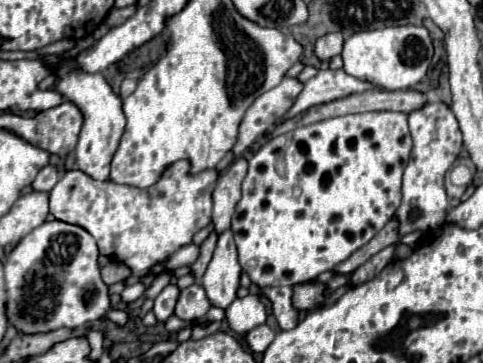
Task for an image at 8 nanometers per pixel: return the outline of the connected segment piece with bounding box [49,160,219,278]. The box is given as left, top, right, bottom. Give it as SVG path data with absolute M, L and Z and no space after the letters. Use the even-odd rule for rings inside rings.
M177 160L167 166L161 178L149 188L121 186L111 180L97 182L73 168L67 170L49 192L49 214L59 222L85 228L95 238L99 256L109 256L129 266L133 276L143 278L157 262L165 264L173 252L191 244L193 236L211 224L211 194L219 172L213 168L193 176L189 168L189 160Z

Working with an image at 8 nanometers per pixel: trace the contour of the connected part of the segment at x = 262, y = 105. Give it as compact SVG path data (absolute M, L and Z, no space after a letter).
M283 78L279 86L263 92L253 100L253 104L247 108L241 124L239 124L239 136L237 144L233 146L235 156L239 158L247 148L251 148L253 142L257 142L267 130L273 128L275 120L289 110L293 104L293 98L301 92L301 82L295 78Z

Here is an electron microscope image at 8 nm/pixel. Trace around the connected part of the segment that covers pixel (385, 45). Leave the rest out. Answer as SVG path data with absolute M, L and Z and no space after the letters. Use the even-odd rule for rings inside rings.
M391 26L357 32L343 44L343 70L379 90L405 90L419 84L433 64L433 42L423 26Z

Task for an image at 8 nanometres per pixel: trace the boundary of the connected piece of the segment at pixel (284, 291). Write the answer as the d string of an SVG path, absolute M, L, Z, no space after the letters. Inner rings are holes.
M281 286L281 288L263 288L263 294L273 304L273 316L279 322L281 330L291 330L299 322L299 312L293 306L293 288Z

